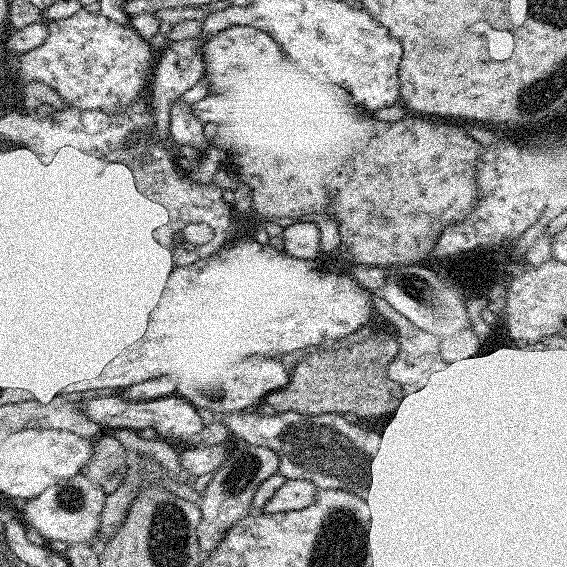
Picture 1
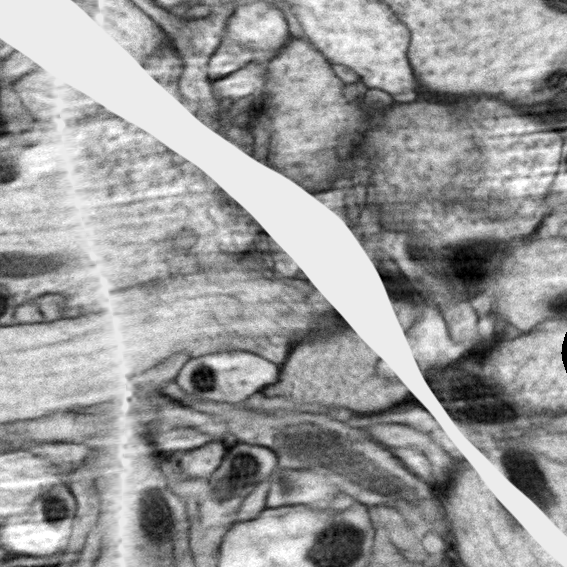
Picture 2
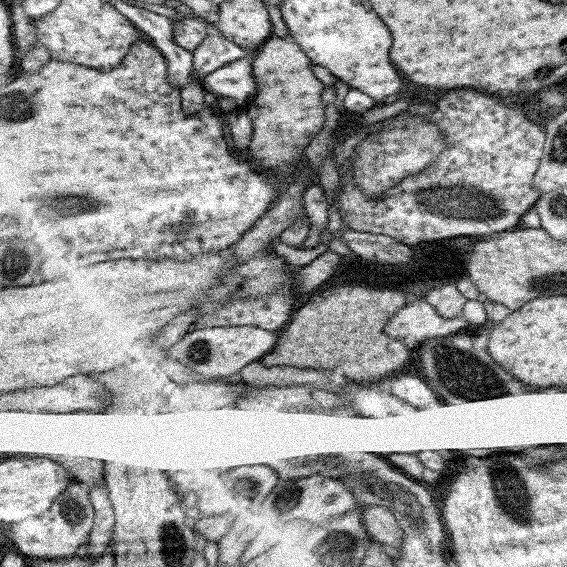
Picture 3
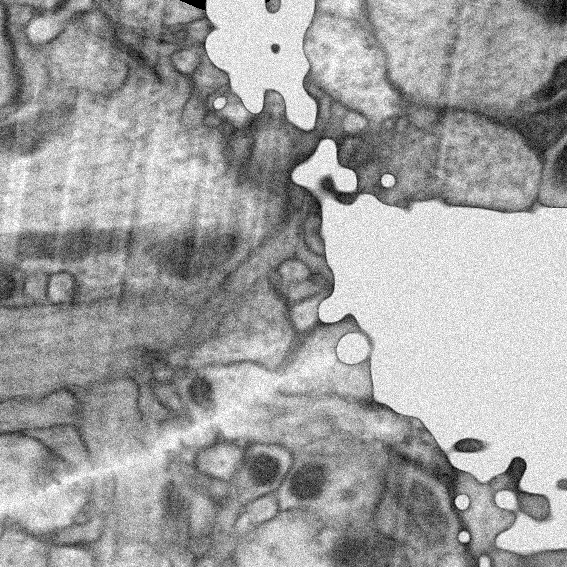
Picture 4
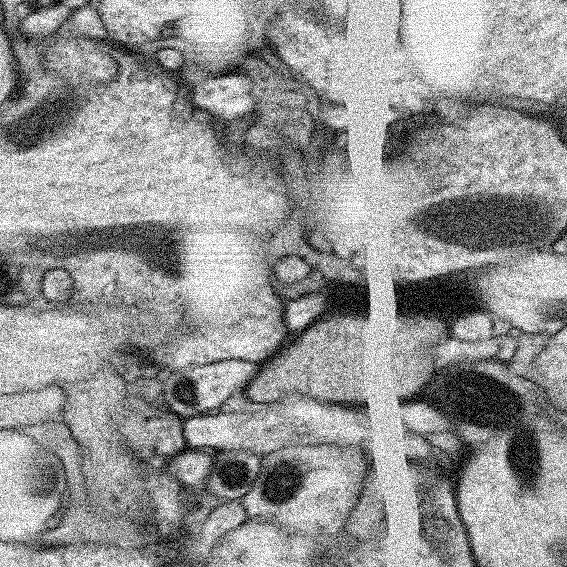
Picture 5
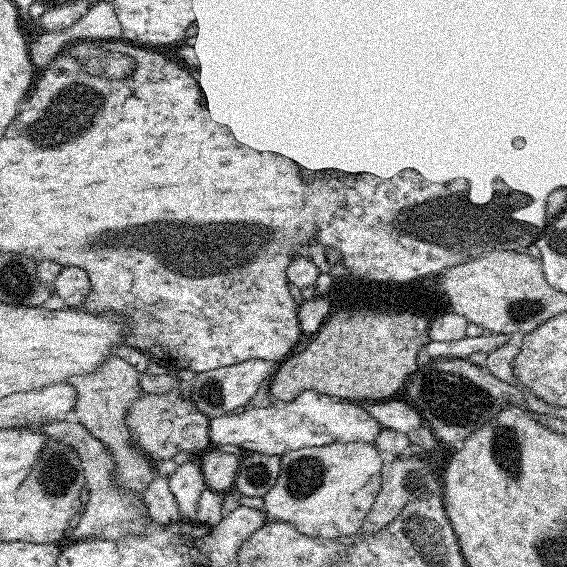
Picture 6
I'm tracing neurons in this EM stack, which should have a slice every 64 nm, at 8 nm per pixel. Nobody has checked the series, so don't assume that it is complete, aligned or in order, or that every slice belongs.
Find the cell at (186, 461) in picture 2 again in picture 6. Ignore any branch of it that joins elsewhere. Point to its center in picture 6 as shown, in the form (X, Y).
(221, 471)

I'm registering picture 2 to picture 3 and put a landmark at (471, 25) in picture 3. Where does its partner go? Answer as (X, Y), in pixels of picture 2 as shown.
(484, 29)

